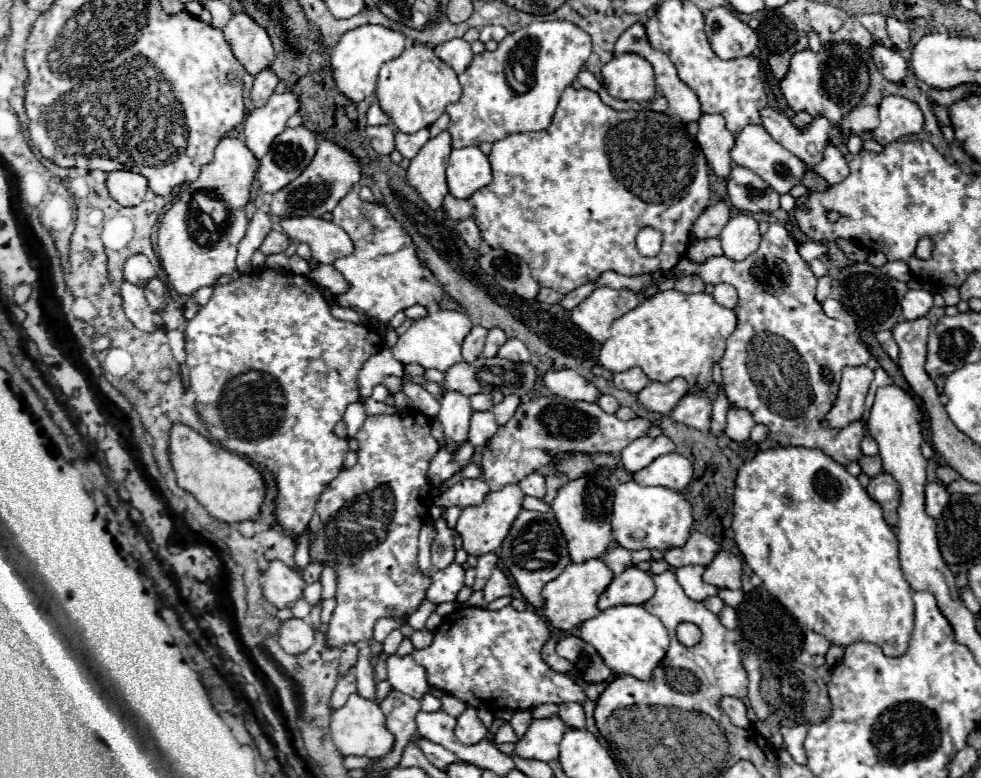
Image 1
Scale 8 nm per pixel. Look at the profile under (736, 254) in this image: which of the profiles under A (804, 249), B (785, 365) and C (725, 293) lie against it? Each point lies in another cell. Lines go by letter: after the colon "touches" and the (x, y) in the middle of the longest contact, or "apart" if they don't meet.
A: apart
B: touches (747, 256)
C: apart

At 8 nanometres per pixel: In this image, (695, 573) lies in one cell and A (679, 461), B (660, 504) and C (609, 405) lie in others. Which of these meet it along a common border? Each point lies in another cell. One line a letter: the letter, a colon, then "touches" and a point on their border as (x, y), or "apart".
A: apart
B: apart
C: apart

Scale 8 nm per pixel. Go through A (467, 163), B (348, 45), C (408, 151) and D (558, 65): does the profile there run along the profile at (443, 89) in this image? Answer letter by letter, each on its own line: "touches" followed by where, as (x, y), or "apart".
A: apart
B: touches (385, 63)
C: touches (411, 133)
D: touches (461, 93)

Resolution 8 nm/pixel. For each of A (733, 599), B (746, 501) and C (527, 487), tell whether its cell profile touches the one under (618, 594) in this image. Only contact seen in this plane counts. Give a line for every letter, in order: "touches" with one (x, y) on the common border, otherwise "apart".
A: apart
B: apart
C: apart

